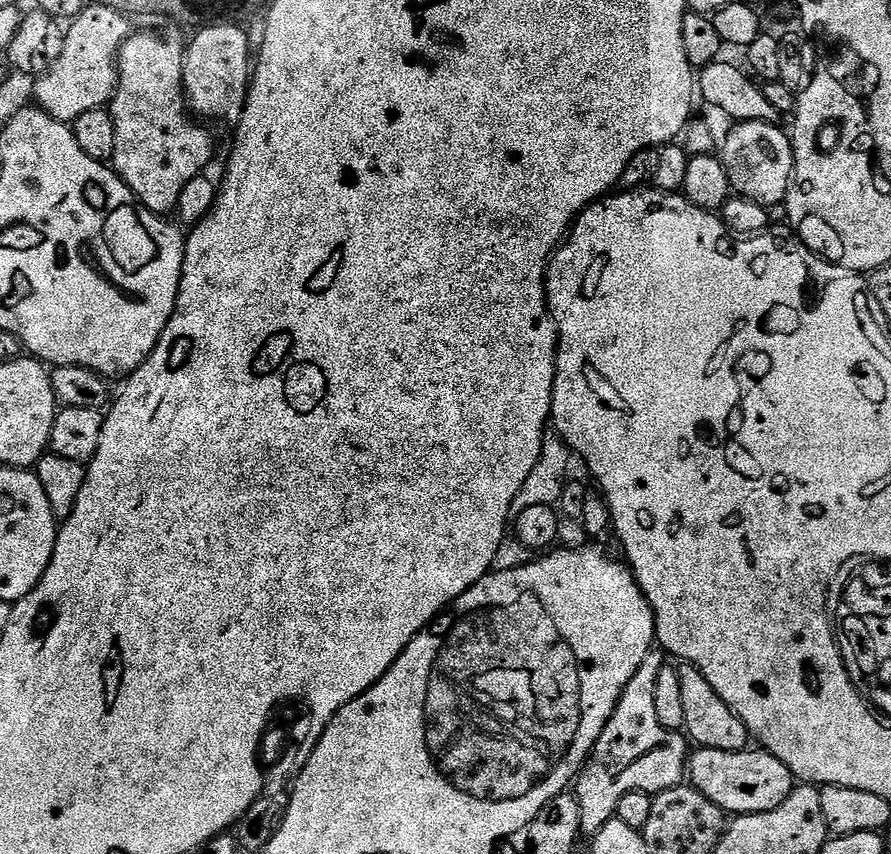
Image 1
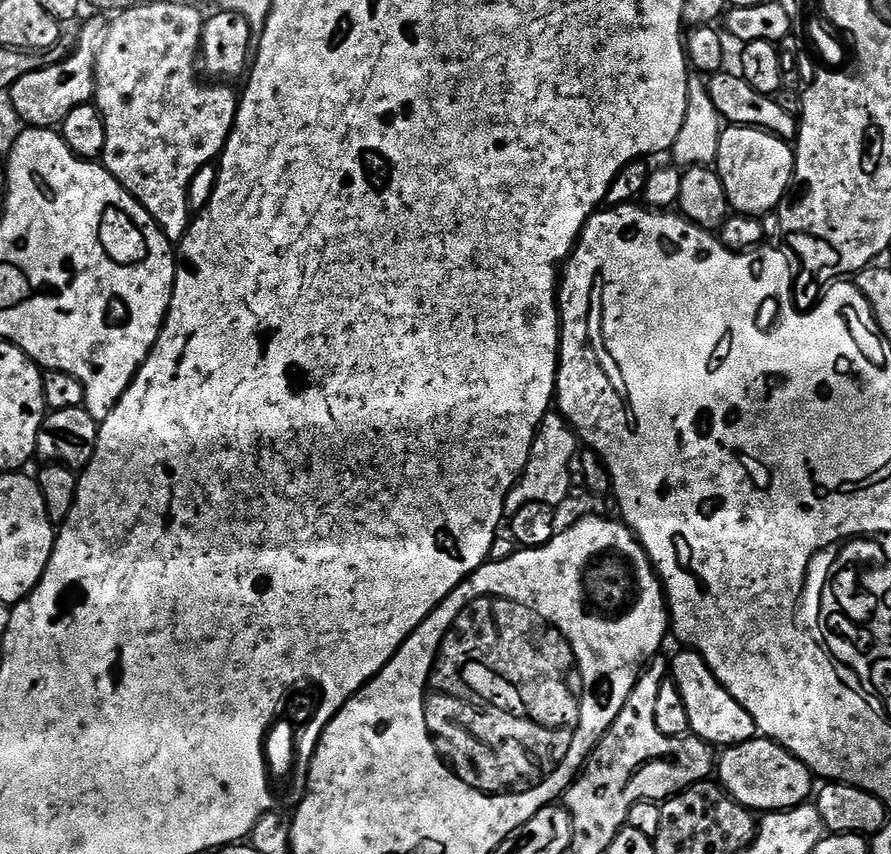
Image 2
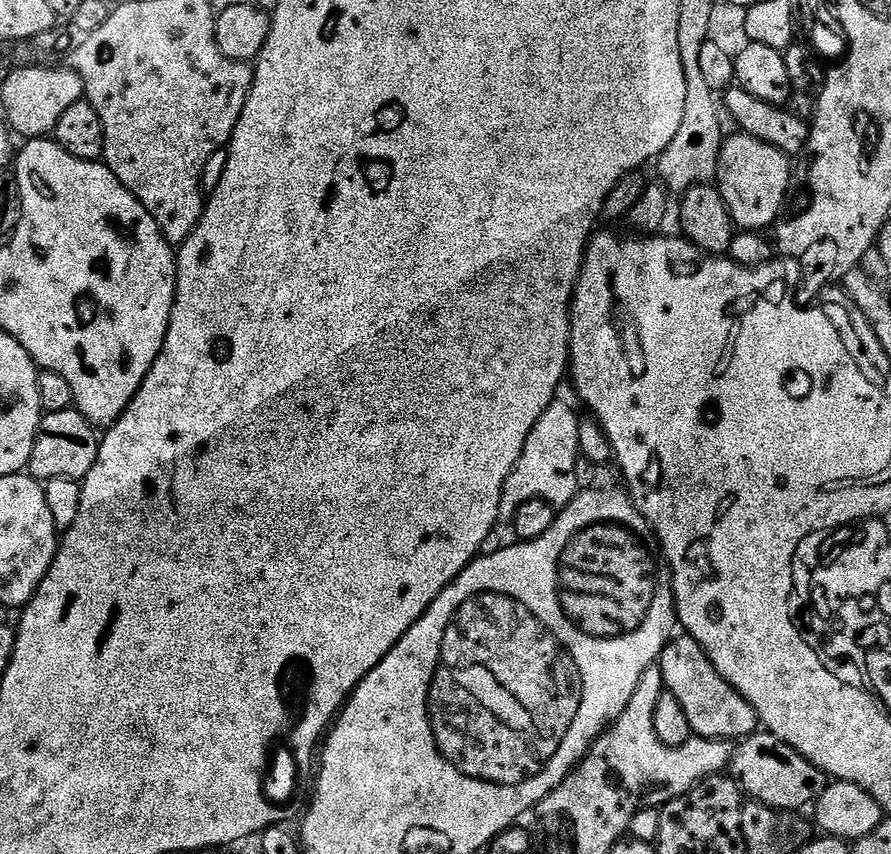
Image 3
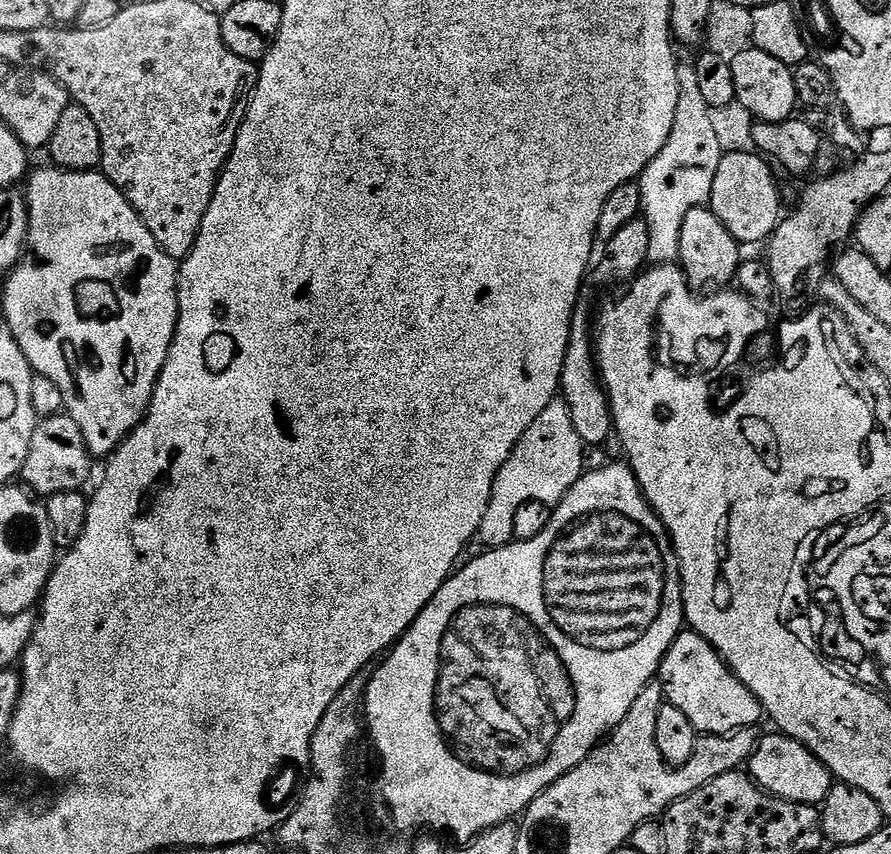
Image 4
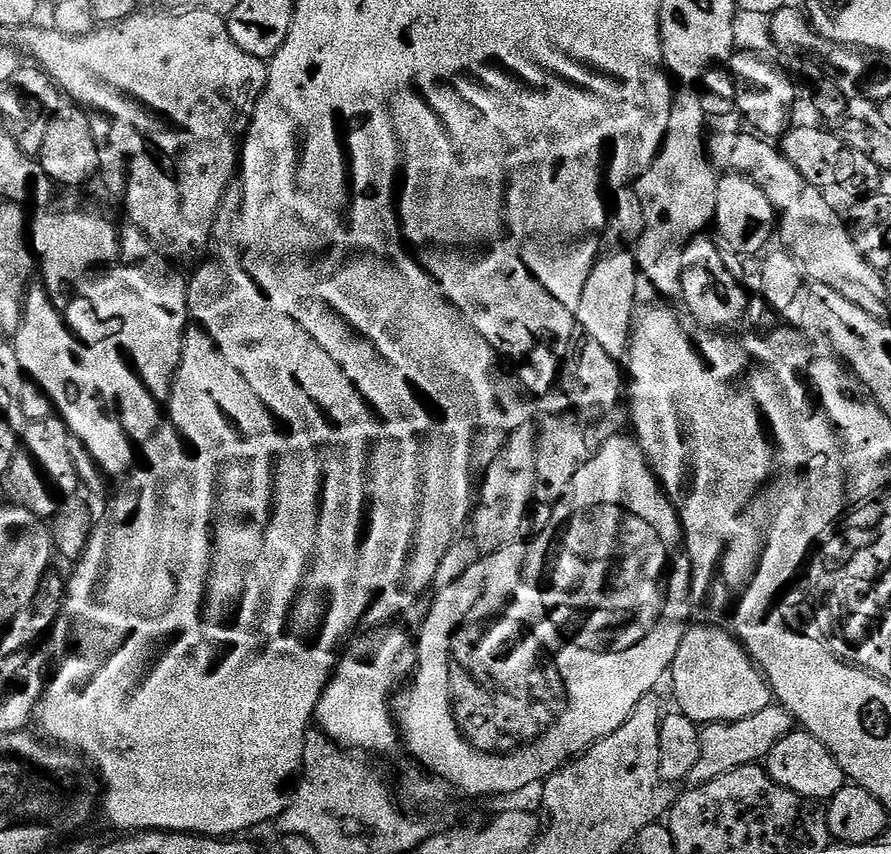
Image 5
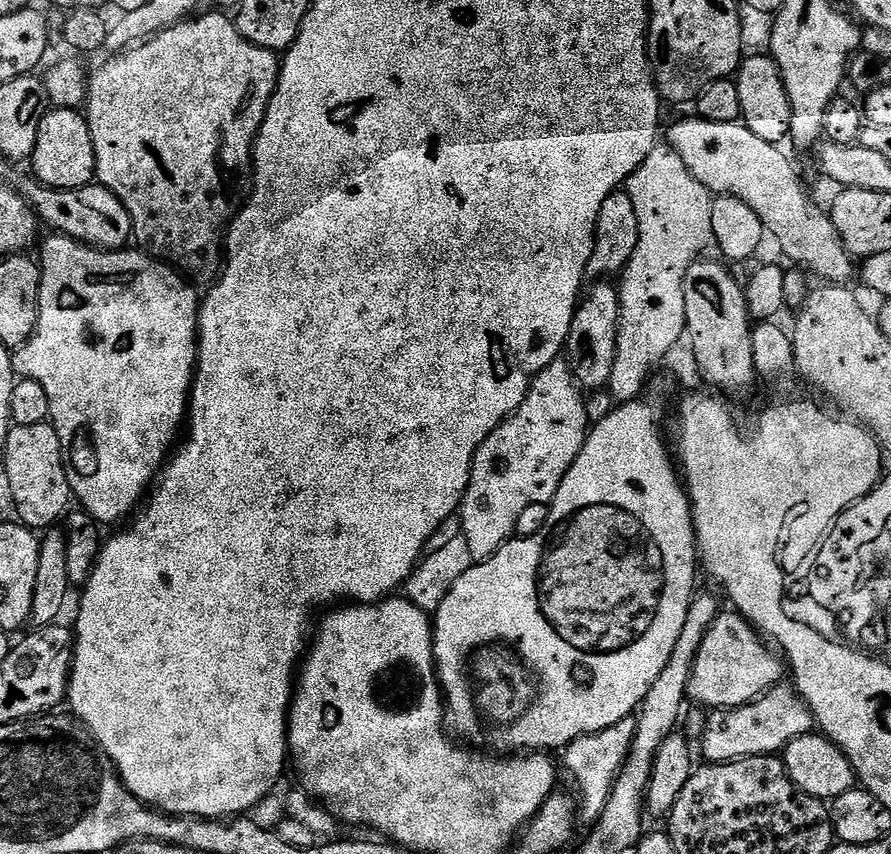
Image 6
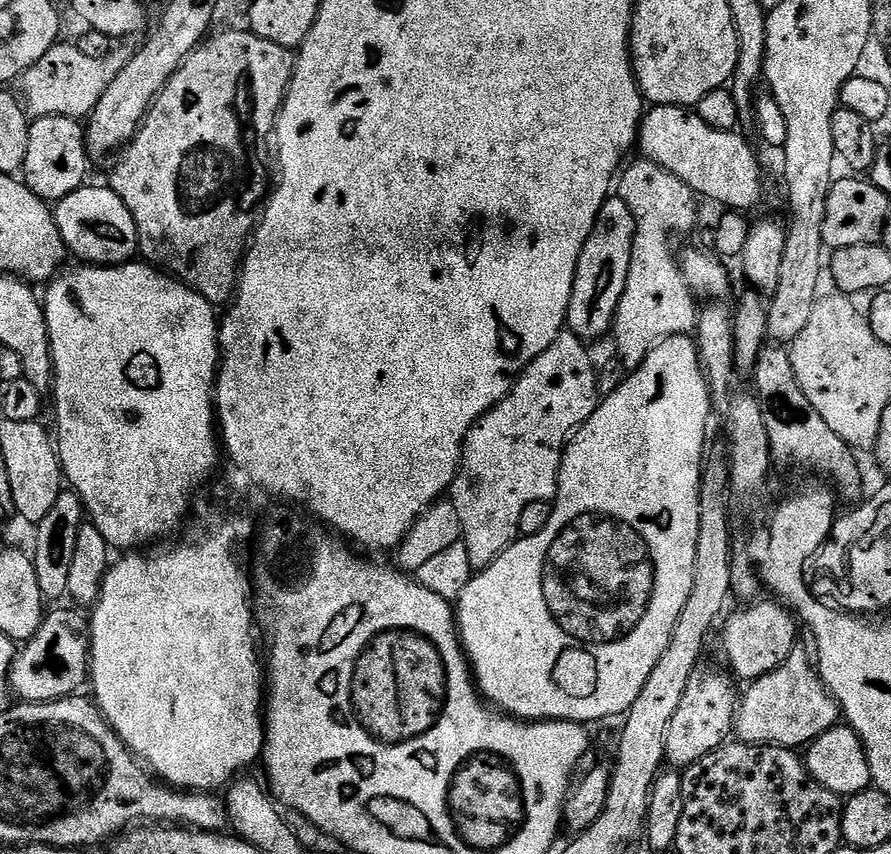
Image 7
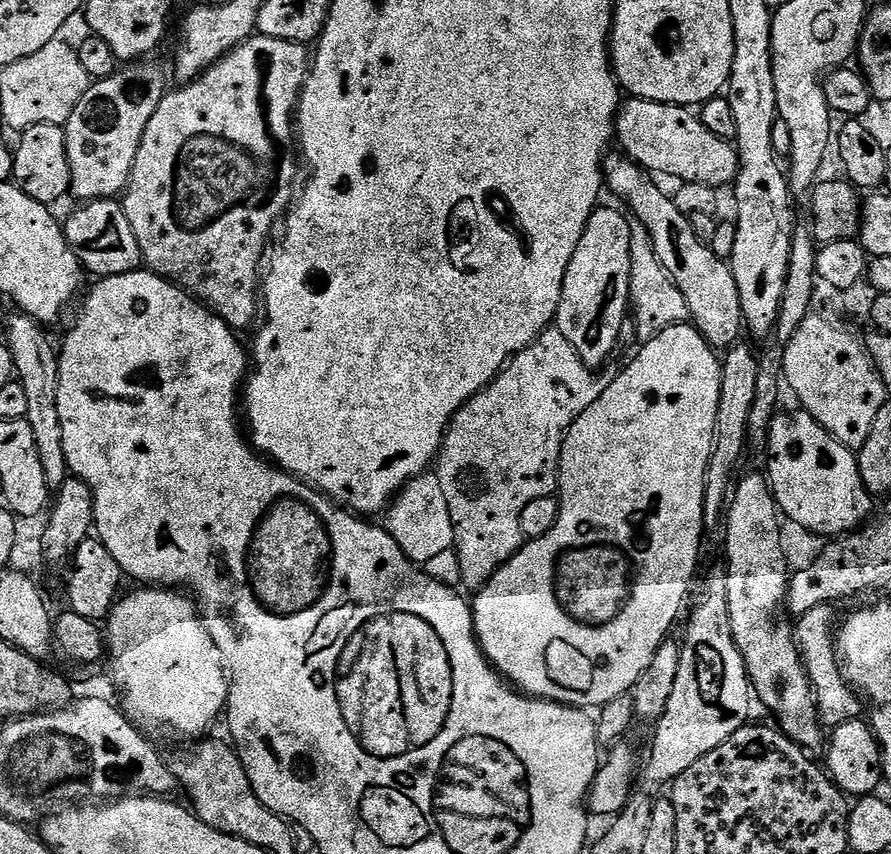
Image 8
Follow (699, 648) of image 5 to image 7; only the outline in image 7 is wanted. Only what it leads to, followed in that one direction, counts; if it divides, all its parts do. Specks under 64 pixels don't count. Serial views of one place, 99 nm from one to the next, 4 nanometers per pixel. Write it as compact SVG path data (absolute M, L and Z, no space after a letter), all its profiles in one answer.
M771 603L744 606L741 612L734 613L732 617L729 615L723 621L724 633L720 636L720 644L724 647L725 658L728 659L727 667L734 673L737 681L751 682L770 674L778 666L782 666L782 662L786 662L788 652L794 646L793 617L789 609L779 603Z

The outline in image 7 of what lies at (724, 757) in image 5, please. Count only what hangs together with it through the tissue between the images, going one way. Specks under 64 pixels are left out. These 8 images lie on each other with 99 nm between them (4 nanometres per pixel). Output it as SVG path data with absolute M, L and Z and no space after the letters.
M793 646L782 666L751 681L745 688L748 689L739 697L734 721L734 736L741 744L777 744L780 748L800 750L841 723L840 706L822 682L809 649L807 652Z

